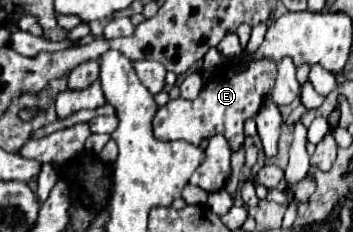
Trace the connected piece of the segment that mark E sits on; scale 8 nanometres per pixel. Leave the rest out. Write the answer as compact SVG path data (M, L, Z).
M270 59L250 61L246 71L240 75L234 73L234 65L226 65L220 71L212 73L212 81L200 91L194 101L174 99L168 101L166 107L160 107L154 117L154 135L162 141L184 139L192 145L200 145L204 137L212 137L222 133L232 149L238 149L244 143L244 121L254 117L262 107L264 97L272 91L276 79L276 63Z

